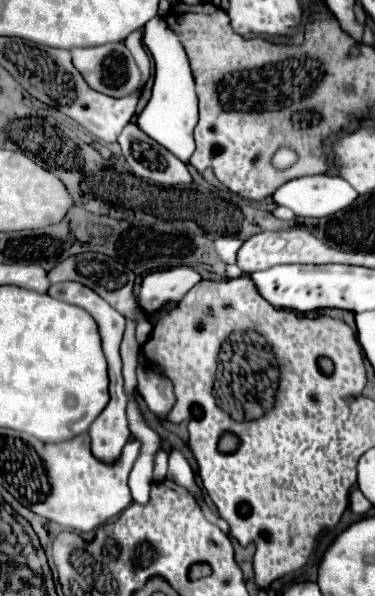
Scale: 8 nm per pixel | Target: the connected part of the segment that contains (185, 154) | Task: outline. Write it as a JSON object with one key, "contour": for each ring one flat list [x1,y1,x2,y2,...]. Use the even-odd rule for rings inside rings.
{"contour":[[154,16,154,20,150,20,144,26,142,42,146,44,146,48,150,50,150,54,154,58,156,74,154,74,152,96,150,96,146,108,142,110,142,114,138,116,138,128,146,136,150,136,154,142,158,142,166,150,170,150,174,156,188,162,188,158,194,152,192,132,198,122,198,100,196,100,194,78,192,78,192,72,188,66,186,52,184,52,182,44,178,42,176,34,166,26,162,16]]}

